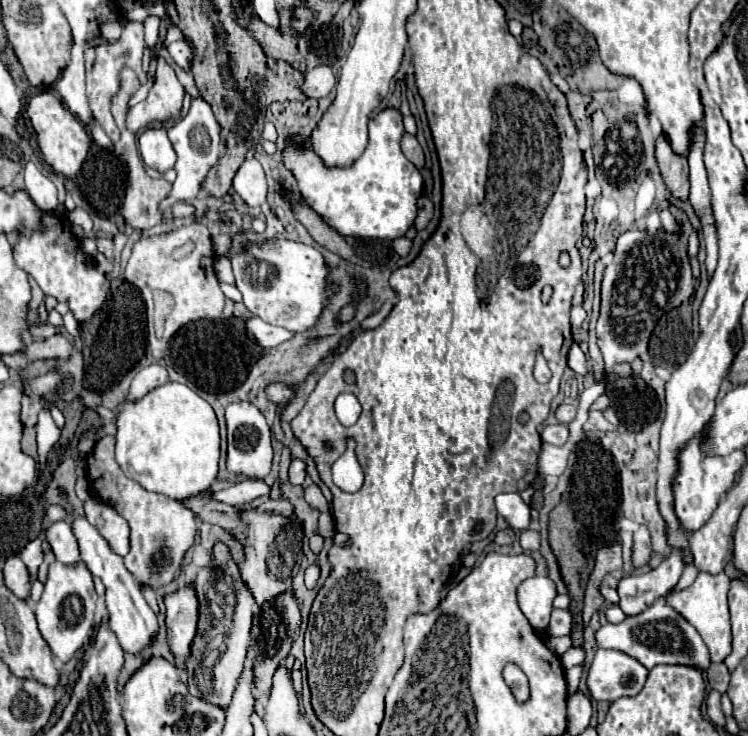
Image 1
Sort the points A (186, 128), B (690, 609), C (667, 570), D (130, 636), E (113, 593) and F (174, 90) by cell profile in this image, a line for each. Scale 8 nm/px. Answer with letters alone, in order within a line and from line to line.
A
B
C
D E
F

